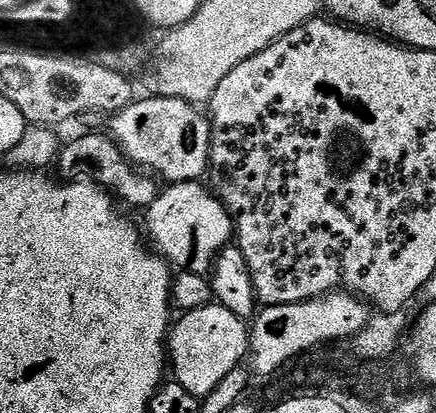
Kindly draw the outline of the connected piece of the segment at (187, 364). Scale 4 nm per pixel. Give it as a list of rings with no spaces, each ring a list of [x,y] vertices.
[[[210,303],[193,312],[184,312],[168,333],[170,368],[176,371],[175,383],[186,386],[190,394],[206,397],[230,370],[241,367],[249,355],[250,328],[230,310],[218,303]]]

